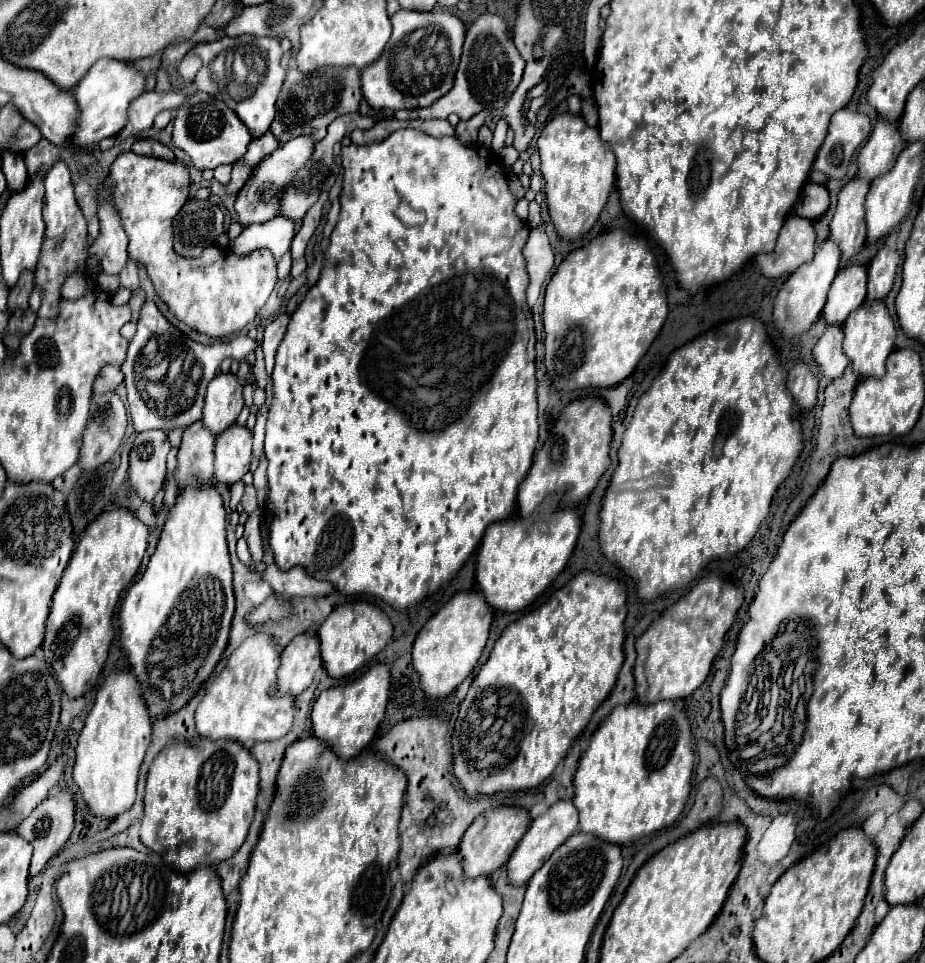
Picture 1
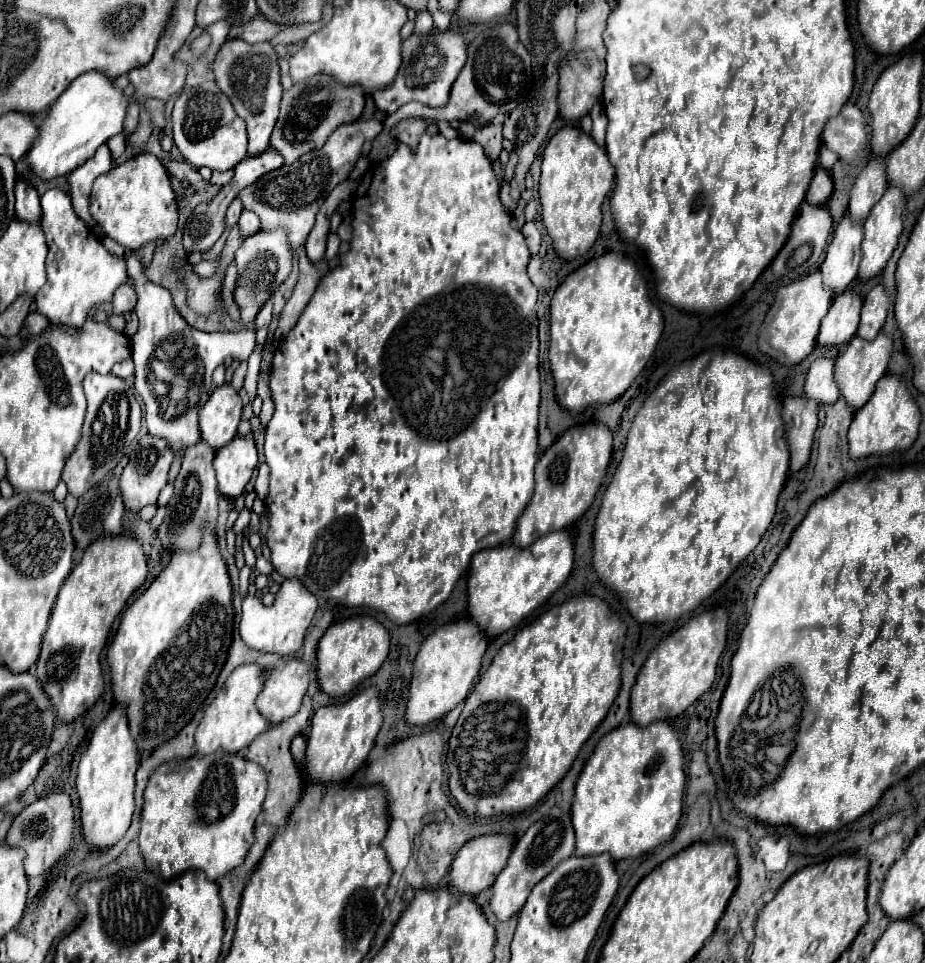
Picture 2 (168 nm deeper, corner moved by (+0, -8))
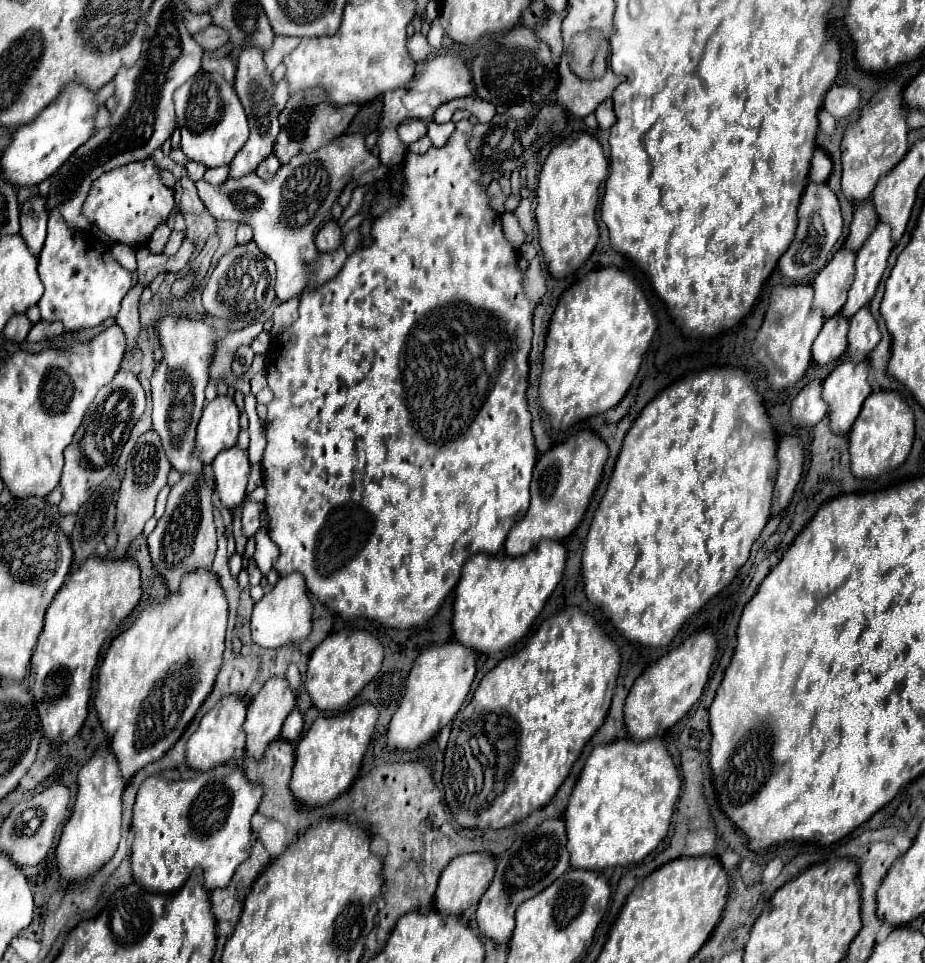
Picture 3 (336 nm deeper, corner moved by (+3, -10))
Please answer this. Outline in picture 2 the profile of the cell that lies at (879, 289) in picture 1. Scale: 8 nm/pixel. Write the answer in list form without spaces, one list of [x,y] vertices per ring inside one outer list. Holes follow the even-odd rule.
[[[879,284],[865,296],[857,336],[865,340],[873,340],[885,322],[887,308],[889,308],[889,294],[885,286]]]

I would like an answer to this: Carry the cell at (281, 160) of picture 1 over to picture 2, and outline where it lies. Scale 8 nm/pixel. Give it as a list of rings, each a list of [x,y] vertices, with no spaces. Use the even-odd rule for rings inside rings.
[[[243,210],[241,218],[239,218],[239,230],[243,236],[251,236],[251,234],[259,232],[261,230],[259,216],[255,216],[255,212],[251,212],[251,210]]]

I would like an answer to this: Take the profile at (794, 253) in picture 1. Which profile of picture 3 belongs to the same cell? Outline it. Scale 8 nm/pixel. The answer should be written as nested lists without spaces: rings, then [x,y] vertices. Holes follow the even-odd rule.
[[[810,182],[806,186],[806,192],[804,192],[800,208],[798,208],[796,238],[794,238],[792,246],[788,248],[788,252],[778,262],[778,270],[782,272],[782,276],[800,282],[806,276],[820,272],[828,264],[832,248],[836,246],[838,238],[842,236],[842,228],[844,228],[844,224],[842,224],[842,214],[840,214],[840,204],[838,204],[836,192],[826,182],[822,182],[822,184]]]

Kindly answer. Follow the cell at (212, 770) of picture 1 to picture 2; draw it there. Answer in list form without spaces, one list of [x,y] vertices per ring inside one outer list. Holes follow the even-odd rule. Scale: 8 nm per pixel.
[[[215,752],[197,758],[193,764],[177,766],[157,766],[145,788],[145,804],[141,812],[141,834],[139,848],[143,852],[147,868],[157,876],[171,880],[191,868],[203,868],[207,878],[215,882],[219,876],[227,874],[235,866],[241,866],[251,844],[255,818],[261,812],[261,804],[267,794],[267,776],[255,762],[231,752]]]

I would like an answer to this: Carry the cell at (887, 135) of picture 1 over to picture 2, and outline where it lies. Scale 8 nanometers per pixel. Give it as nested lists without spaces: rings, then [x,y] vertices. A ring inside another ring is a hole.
[[[881,156],[871,158],[869,164],[859,172],[855,186],[851,190],[849,214],[855,222],[863,222],[867,218],[871,206],[875,206],[875,202],[879,202],[887,184],[889,184],[889,180],[887,180],[885,158],[881,158]]]

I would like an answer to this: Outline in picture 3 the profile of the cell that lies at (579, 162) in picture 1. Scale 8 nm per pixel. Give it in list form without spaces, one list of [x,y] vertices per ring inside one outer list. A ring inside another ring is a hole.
[[[572,134],[554,146],[542,166],[538,180],[536,224],[540,232],[540,248],[548,272],[560,280],[576,272],[598,244],[596,206],[600,198],[600,184],[608,176],[608,160],[604,158],[600,142],[590,134]]]

